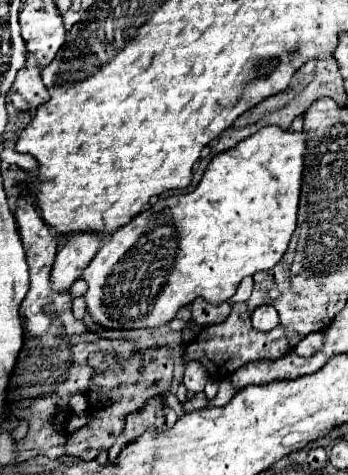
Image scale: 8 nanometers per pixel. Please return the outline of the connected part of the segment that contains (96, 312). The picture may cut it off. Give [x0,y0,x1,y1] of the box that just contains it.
[82,126,308,328]

